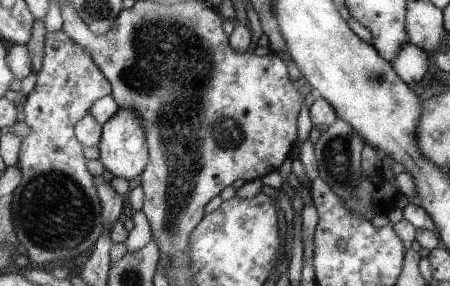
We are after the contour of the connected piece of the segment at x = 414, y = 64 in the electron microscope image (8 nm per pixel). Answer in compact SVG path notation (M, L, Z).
M407 43L395 57L392 66L402 77L402 80L410 86L416 86L423 81L429 71L430 60L426 51L416 45Z

